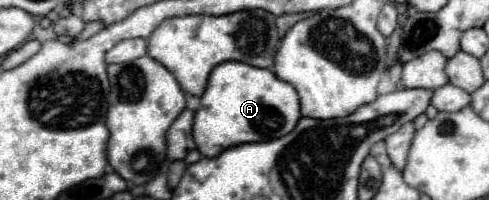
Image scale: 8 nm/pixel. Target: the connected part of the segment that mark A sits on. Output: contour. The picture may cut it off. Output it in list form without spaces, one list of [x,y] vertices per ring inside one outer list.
[[[222,62],[210,74],[194,116],[194,142],[202,156],[218,156],[226,148],[282,138],[294,130],[300,114],[298,94],[292,84],[276,78],[272,70],[254,68],[242,62]]]

